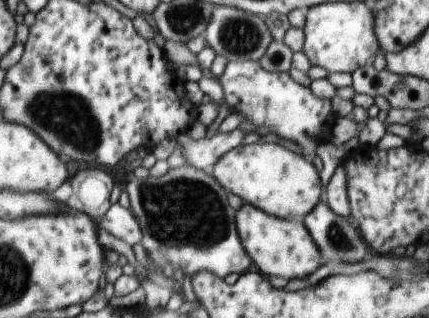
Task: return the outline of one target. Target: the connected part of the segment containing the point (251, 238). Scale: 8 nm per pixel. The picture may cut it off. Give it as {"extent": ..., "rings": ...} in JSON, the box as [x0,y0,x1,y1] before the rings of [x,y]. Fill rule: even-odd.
{"extent":[233,202,319,279],"rings":[[[243,202],[233,217],[237,236],[252,265],[263,277],[274,275],[282,279],[300,279],[312,273],[318,265],[319,251],[309,230],[301,221],[285,220],[268,215],[249,203]]]}

